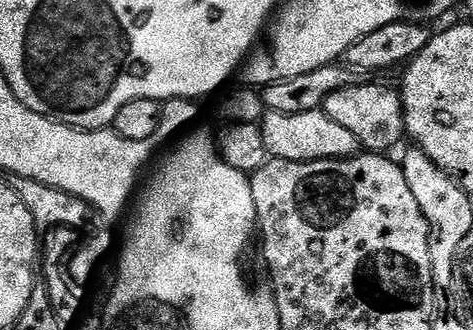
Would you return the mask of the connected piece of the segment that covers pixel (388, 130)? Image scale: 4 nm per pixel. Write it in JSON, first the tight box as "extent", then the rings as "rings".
{"extent":[323,81,406,152],"rings":[[[362,81],[356,87],[339,89],[339,93],[331,93],[331,97],[327,97],[323,109],[327,113],[327,117],[331,117],[331,121],[336,121],[338,125],[343,125],[343,129],[355,133],[358,144],[366,152],[392,152],[392,147],[400,139],[406,138],[405,114],[401,96],[394,88],[392,91],[389,87],[376,87],[373,83]]]}

